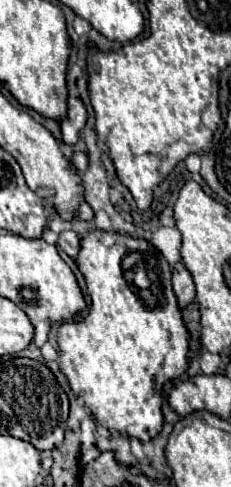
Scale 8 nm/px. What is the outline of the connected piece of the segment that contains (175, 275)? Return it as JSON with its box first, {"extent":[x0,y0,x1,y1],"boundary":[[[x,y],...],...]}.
{"extent":[172,262,196,308],"boundary":[[[180,262],[172,270],[172,286],[174,286],[174,294],[176,294],[176,300],[178,300],[178,306],[186,308],[194,300],[196,290],[194,290],[194,282],[192,282],[190,272]]]}

